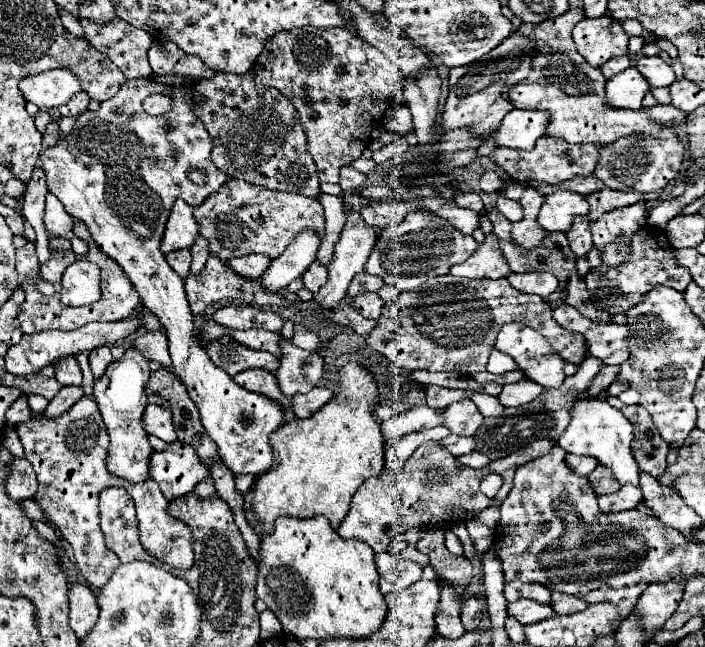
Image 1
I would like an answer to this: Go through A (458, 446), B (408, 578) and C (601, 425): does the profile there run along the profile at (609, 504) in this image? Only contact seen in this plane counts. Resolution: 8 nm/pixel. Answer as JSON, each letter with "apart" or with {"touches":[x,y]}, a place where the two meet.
{"A":"apart","B":"apart","C":{"touches":[631,484]}}

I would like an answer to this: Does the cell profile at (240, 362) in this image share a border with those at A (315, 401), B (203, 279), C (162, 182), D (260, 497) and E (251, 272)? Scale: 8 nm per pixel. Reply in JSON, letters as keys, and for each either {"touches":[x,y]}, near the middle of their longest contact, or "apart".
{"A":"apart","B":"apart","C":{"touches":[217,364]},"D":"apart","E":"apart"}

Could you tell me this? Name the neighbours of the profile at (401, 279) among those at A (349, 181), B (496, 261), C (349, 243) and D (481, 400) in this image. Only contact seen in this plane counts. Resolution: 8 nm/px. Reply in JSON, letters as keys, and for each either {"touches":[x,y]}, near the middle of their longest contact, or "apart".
{"A":"apart","B":{"touches":[465,259]},"C":{"touches":[372,249]},"D":"apart"}

